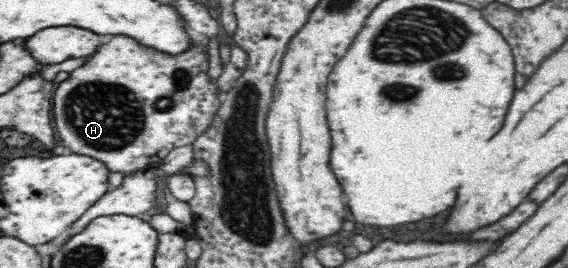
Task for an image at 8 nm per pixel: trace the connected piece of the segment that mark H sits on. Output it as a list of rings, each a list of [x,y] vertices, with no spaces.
[[[111,35],[109,42],[101,44],[87,61],[73,69],[67,80],[57,84],[53,95],[53,126],[69,148],[67,151],[97,158],[111,173],[122,172],[126,176],[137,170],[158,167],[174,148],[192,145],[201,133],[207,132],[222,105],[223,92],[220,92],[218,79],[211,79],[207,73],[207,48],[191,38],[189,41],[187,50],[165,54],[141,48],[144,44],[130,36]]]

